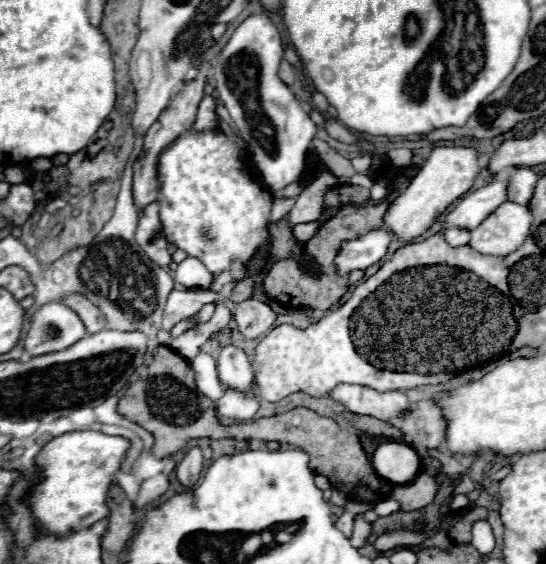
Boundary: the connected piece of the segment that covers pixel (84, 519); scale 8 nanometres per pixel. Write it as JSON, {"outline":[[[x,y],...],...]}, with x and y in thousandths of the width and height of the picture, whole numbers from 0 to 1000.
{"outline":[[[132,764],[106,771],[81,789],[66,810],[81,849],[55,874],[55,899],[73,938],[99,949],[121,949],[198,917],[198,871],[212,853],[212,839],[220,835],[234,796],[234,778],[194,771],[187,764]]]}

